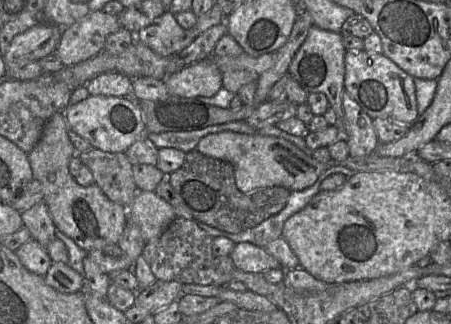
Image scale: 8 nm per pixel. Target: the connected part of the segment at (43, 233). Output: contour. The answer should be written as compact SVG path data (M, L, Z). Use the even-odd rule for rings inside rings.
M44 201L38 202L30 209L21 212L23 227L26 227L31 239L46 248L55 238L56 227Z

